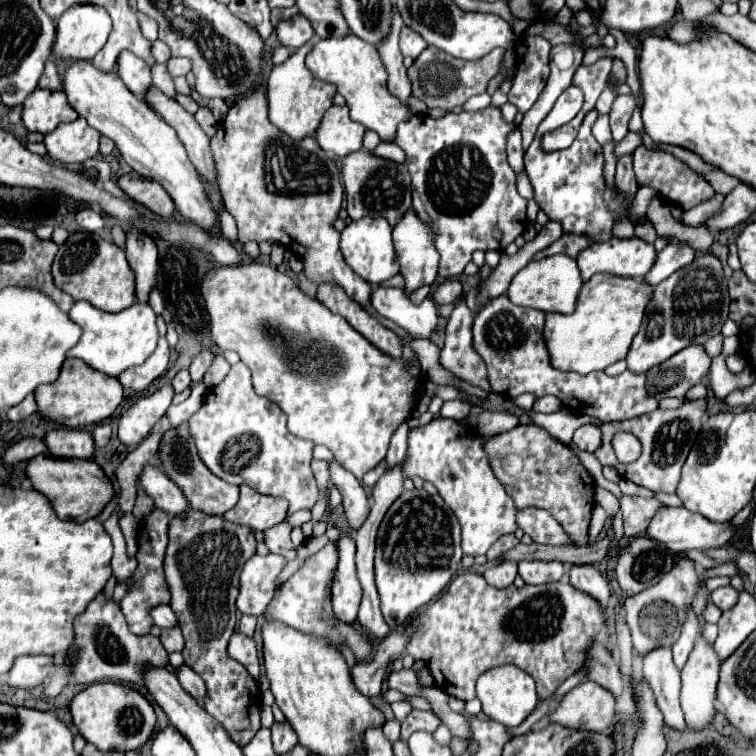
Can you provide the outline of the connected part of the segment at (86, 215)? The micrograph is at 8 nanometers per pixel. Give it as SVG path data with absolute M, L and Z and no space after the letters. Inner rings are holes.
M91 208L79 210L75 218L77 218L77 224L79 224L79 228L81 228L81 230L89 230L89 232L99 232L99 230L101 230L101 228L105 226L101 212L97 212L97 210L91 210Z

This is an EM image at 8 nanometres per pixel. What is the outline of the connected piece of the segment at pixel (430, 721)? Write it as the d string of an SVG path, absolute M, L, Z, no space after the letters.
M411 710L409 716L401 724L401 739L407 741L413 732L425 730L433 732L439 726L439 720L435 718L433 712L421 712L421 710Z

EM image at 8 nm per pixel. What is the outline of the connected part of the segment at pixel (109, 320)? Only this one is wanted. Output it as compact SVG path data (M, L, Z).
M77 300L69 310L69 316L83 328L81 340L67 352L69 358L81 358L91 364L95 370L105 372L109 376L119 376L123 370L143 364L157 346L159 330L157 316L149 304L135 302L133 306L121 312L103 312L93 308L85 300Z

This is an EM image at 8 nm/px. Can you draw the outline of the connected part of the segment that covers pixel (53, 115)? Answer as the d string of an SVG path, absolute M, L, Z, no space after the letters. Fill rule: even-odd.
M37 88L23 104L23 124L33 132L49 134L61 122L75 122L77 118L77 112L69 106L63 92Z

